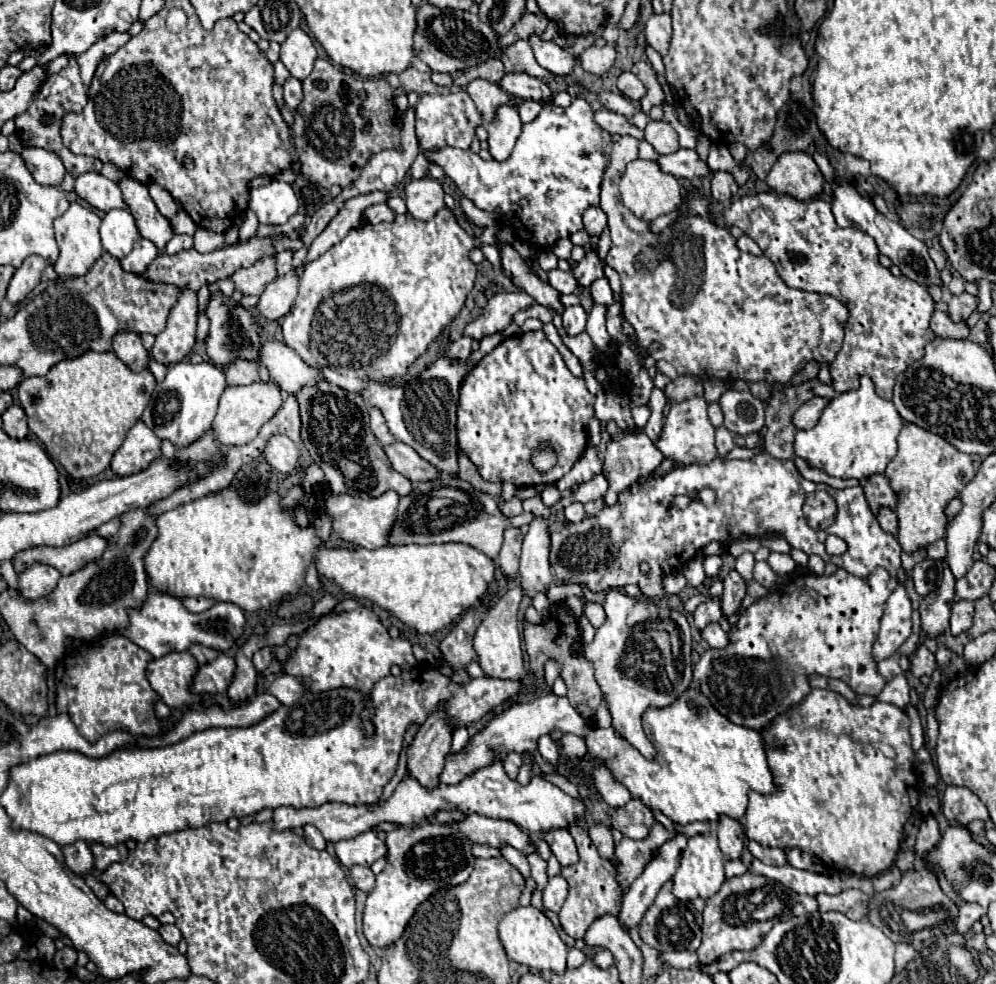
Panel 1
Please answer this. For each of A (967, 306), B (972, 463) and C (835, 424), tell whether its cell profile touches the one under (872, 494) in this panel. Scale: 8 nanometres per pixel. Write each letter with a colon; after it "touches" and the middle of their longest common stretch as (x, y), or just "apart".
A: apart
B: touches (893, 489)
C: touches (875, 474)

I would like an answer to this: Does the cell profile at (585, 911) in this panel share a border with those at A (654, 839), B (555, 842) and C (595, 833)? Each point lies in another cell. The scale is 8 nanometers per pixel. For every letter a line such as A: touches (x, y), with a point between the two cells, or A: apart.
A: touches (616, 875)
B: touches (576, 848)
C: touches (595, 846)

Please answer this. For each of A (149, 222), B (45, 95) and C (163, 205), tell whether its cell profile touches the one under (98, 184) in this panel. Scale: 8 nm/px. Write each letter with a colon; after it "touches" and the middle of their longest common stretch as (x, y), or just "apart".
A: touches (122, 195)
B: touches (87, 171)
C: apart

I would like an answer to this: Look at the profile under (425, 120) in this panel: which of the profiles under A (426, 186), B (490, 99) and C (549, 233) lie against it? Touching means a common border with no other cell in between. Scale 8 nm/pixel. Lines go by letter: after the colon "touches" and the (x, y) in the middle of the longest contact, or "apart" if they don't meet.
A: apart
B: touches (474, 105)
C: touches (446, 146)

